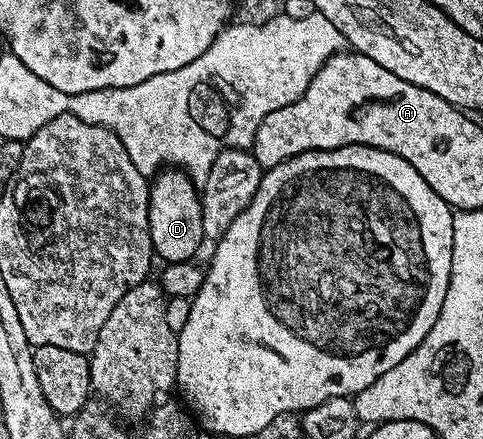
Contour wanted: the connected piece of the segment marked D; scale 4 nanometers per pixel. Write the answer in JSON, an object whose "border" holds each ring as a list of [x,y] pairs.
{"border":[[[167,167],[155,174],[150,182],[149,235],[154,256],[163,263],[191,261],[202,245],[205,245],[201,227],[200,190],[184,170]]]}

